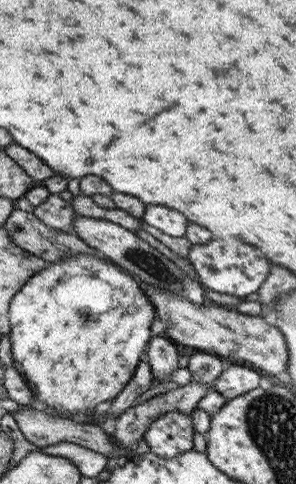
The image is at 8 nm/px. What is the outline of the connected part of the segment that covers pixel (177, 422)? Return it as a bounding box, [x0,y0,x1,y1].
[143,409,194,458]

